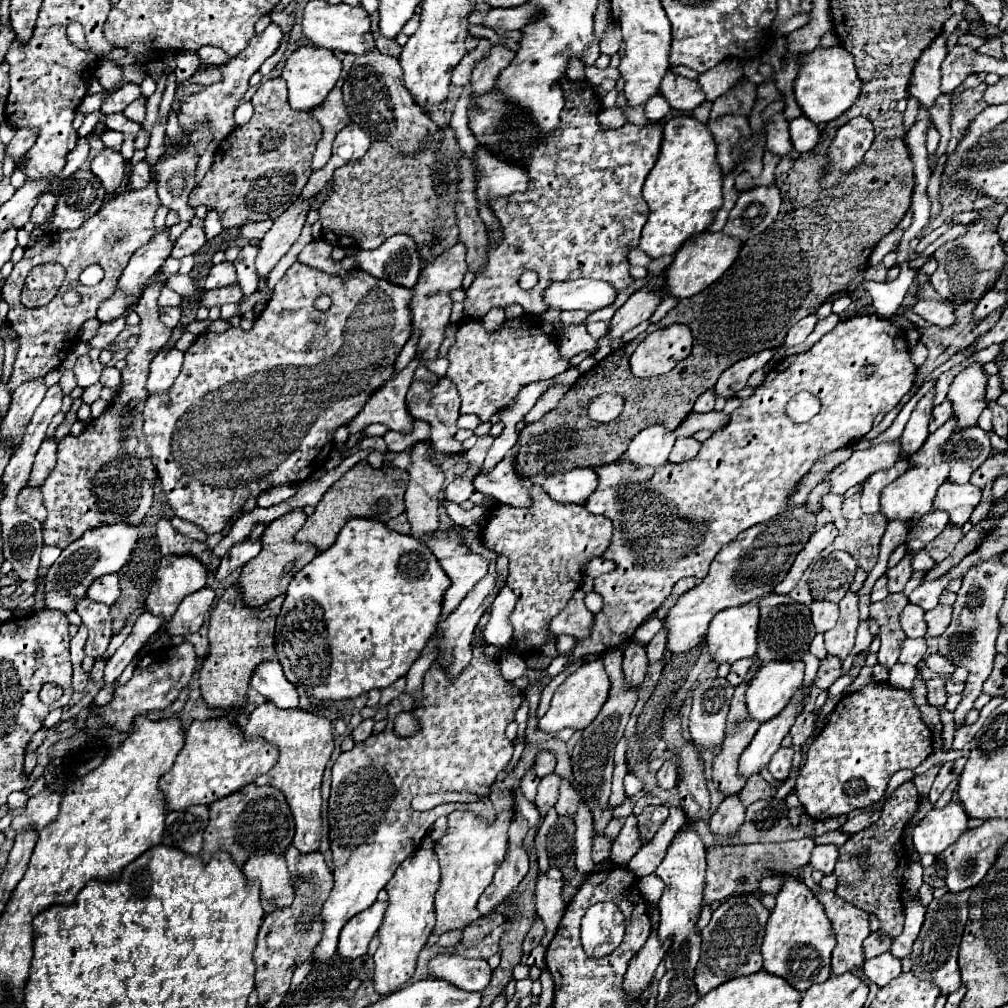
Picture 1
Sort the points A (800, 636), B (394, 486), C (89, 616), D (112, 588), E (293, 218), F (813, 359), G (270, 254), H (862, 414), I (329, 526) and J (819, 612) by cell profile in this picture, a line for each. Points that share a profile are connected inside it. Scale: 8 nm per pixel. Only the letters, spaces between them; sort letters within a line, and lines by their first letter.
A
B I
C
D
E G
F H
J

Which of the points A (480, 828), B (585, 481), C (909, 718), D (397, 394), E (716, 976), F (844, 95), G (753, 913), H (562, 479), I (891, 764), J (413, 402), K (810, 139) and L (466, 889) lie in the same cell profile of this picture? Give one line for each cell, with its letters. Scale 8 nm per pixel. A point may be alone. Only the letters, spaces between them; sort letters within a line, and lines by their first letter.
A L
B H
C I
D
E G
F
J
K

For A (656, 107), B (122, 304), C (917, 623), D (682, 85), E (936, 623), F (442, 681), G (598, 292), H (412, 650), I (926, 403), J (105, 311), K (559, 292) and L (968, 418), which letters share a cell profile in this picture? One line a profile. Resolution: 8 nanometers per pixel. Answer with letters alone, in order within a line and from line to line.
A
B J
C
D
E
F
G K
H
I
L

